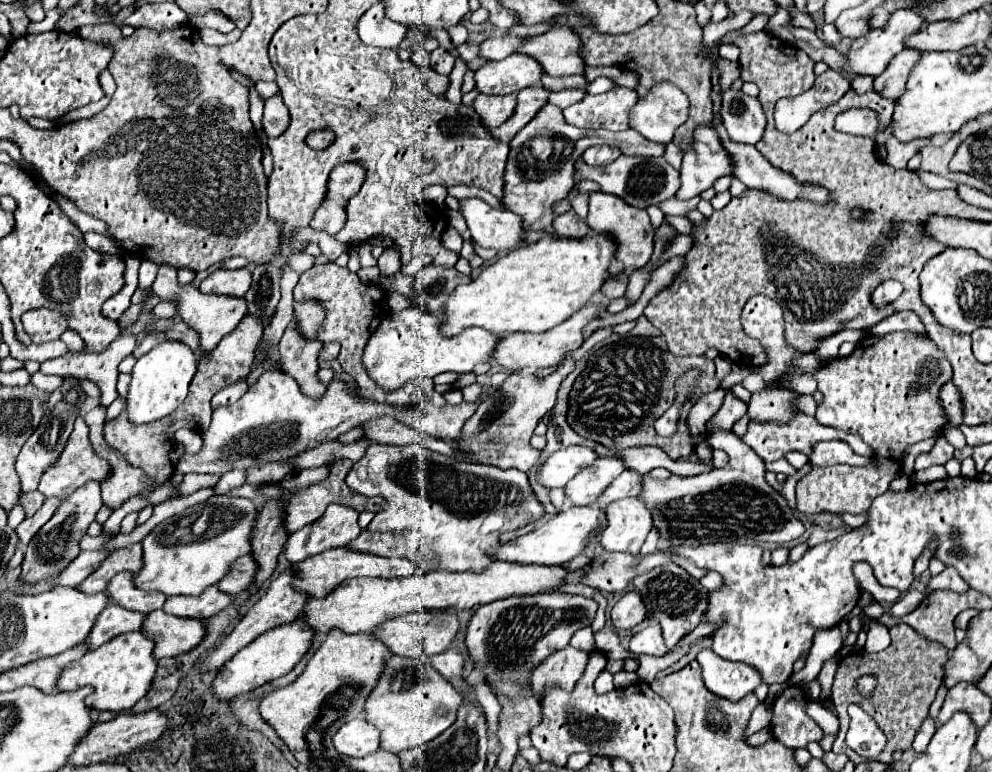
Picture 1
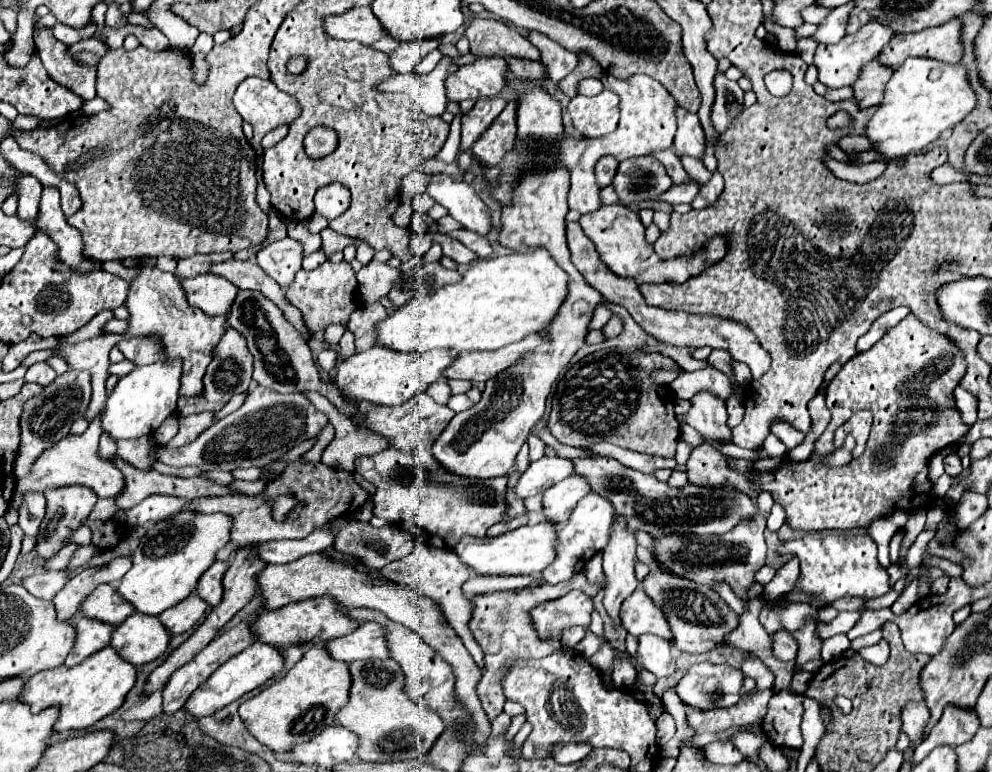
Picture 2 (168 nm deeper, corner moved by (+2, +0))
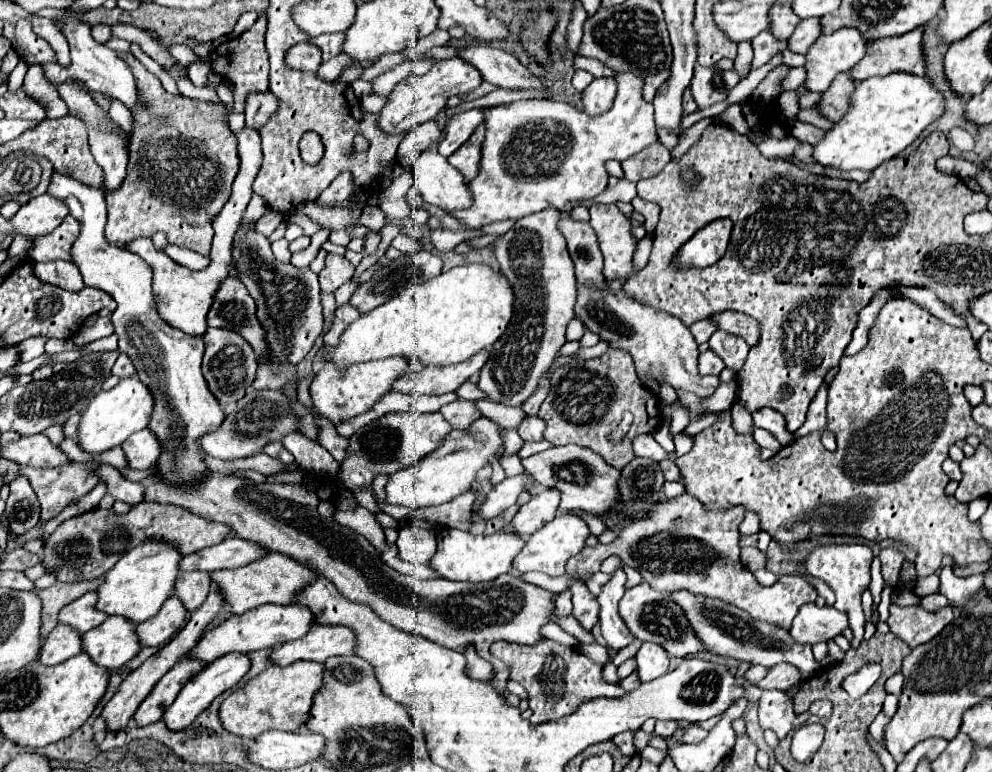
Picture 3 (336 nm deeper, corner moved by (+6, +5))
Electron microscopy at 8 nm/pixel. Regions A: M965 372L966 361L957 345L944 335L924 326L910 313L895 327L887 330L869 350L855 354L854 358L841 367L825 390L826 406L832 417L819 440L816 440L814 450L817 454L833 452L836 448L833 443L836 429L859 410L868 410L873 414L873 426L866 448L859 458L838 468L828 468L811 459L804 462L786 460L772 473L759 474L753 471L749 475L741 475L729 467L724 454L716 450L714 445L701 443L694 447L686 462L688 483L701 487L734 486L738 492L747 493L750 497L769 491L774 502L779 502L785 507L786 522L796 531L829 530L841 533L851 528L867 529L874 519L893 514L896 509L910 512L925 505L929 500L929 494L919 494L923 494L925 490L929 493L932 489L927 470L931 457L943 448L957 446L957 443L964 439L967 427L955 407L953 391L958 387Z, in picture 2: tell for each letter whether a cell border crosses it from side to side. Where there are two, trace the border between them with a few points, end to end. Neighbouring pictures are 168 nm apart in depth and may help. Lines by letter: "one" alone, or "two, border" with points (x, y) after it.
A: one

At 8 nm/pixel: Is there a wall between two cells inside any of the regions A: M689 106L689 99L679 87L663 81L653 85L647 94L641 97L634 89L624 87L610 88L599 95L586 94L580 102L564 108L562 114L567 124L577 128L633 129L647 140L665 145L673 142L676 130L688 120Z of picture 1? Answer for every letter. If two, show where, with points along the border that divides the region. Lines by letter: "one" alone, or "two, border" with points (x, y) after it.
A: two, border (640, 97), (628, 112), (627, 124), (629, 128)

